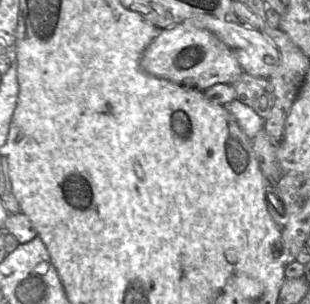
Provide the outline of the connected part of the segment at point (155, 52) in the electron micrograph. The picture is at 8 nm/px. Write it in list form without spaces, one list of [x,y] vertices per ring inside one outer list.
[[[188,23],[160,31],[143,51],[140,66],[153,76],[201,91],[218,83],[233,84],[243,73],[236,56],[222,41],[212,32]]]

